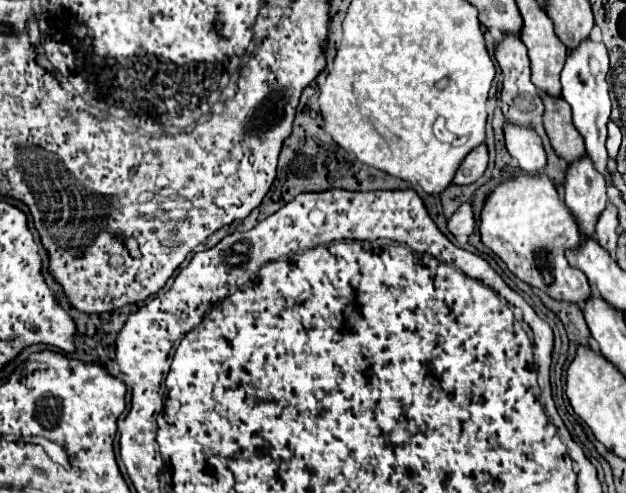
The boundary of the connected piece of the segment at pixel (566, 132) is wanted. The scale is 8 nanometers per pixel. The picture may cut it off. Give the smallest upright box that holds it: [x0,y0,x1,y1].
[542,94,586,162]

